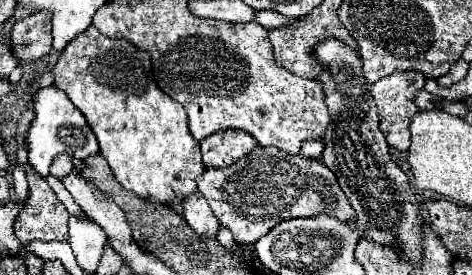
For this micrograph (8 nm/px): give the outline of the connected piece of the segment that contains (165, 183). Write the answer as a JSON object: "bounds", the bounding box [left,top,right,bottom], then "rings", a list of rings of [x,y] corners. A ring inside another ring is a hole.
{"bounds":[54,26,206,204],"rings":[[[94,26],[60,52],[54,66],[56,88],[64,90],[84,114],[118,182],[152,202],[170,204],[198,194],[196,178],[206,170],[200,146],[188,132],[188,116],[152,78],[150,54],[128,40],[108,38]]]}

